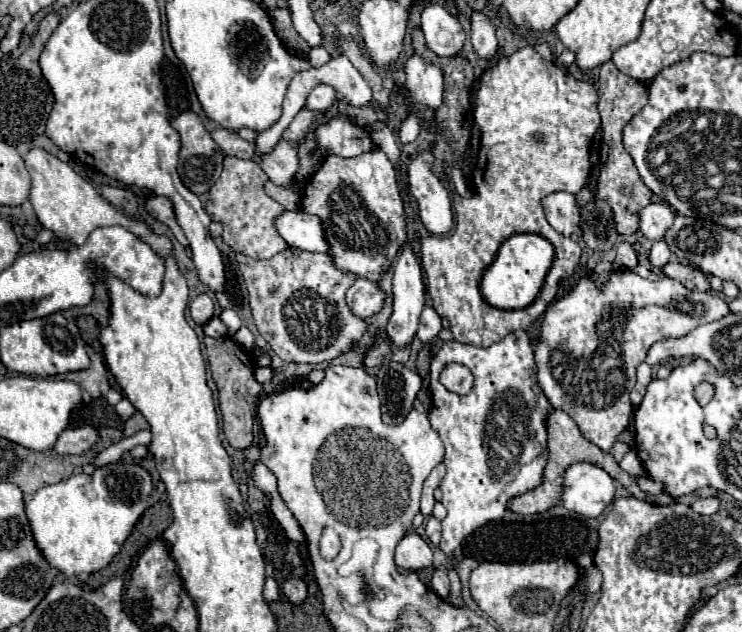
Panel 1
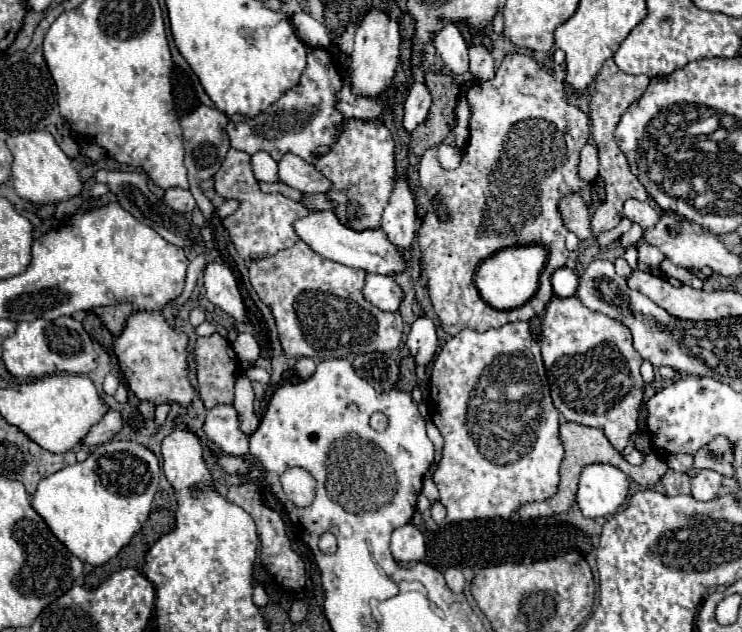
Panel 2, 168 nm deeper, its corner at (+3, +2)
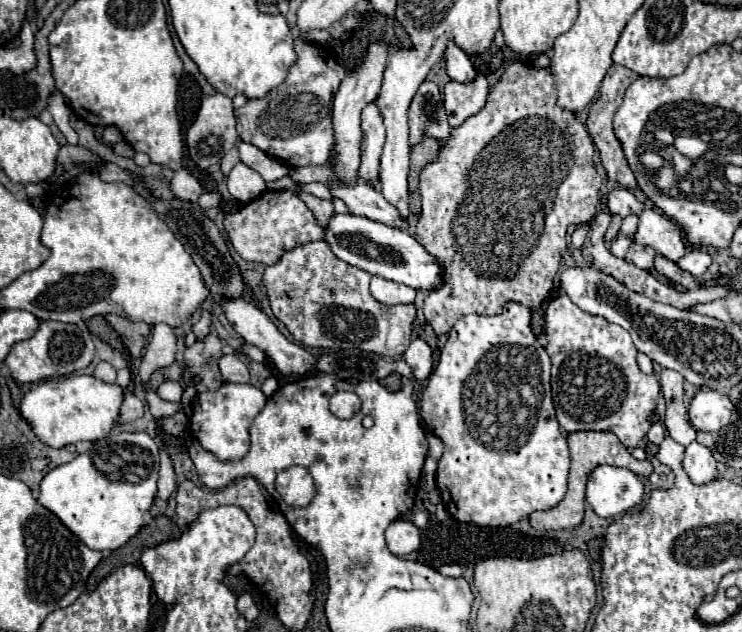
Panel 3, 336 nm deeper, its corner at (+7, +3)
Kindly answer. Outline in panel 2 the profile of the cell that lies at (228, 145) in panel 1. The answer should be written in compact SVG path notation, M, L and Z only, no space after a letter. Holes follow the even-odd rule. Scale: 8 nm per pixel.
M321 48L307 50L307 68L295 88L285 92L267 112L249 118L241 124L227 124L227 134L231 148L255 154L265 150L273 156L273 160L281 160L283 154L295 154L309 164L315 164L319 156L331 150L337 140L335 124L343 120L343 116L333 108L335 92L341 88L341 76L333 66L329 52Z

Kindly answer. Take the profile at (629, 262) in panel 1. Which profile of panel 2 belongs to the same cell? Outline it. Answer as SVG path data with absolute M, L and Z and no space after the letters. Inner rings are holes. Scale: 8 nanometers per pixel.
M633 224L631 230L625 232L625 234L619 238L619 246L621 246L623 250L627 250L627 248L635 246L635 244L641 240L641 236L643 236L643 228L639 228L639 224Z

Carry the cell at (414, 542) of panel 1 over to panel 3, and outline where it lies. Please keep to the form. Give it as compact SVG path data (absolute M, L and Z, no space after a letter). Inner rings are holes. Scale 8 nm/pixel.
M405 519L393 521L385 531L385 539L387 539L389 551L399 557L417 551L421 545L419 529L411 521L405 521Z

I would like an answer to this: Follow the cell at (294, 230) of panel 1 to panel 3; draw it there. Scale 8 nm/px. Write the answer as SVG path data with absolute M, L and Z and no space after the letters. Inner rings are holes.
M335 215L325 231L325 241L331 243L335 255L339 255L345 263L365 269L371 275L381 275L389 281L403 283L411 289L435 291L443 287L443 265L407 231L399 231L397 227L387 227L357 215Z

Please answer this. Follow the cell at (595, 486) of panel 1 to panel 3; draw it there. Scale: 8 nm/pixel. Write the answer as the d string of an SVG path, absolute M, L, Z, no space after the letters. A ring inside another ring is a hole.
M601 465L587 481L587 503L599 517L617 517L637 507L645 497L643 479L621 467Z

